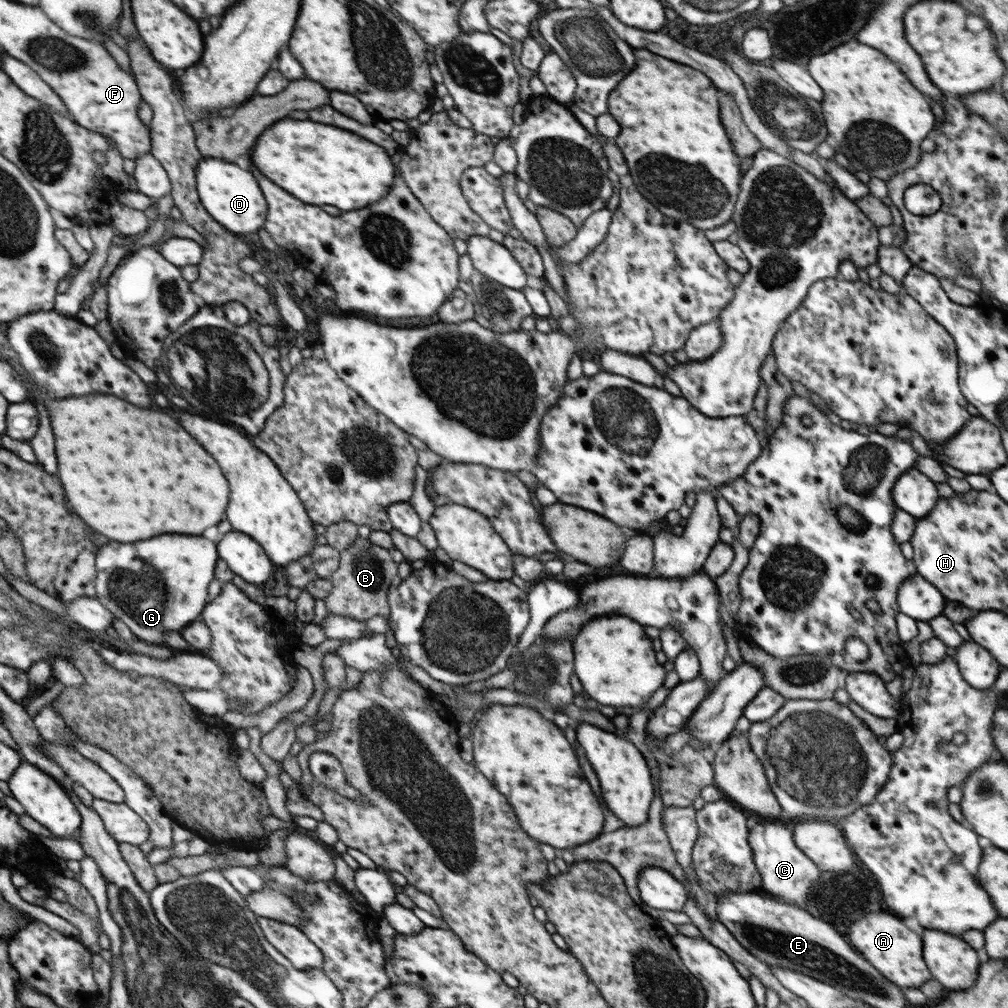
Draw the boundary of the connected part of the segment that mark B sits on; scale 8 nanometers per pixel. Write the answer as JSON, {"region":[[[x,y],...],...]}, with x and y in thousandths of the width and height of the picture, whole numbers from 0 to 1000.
{"region":[[[354,532],[343,546],[336,548],[336,563],[327,573],[330,582],[321,594],[325,609],[361,616],[377,610],[385,615],[387,603],[384,587],[388,574],[394,570],[394,560],[387,552],[386,546],[369,540],[365,534]]]}

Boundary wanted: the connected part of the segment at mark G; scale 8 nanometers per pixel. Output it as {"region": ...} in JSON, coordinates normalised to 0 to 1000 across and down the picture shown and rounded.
{"region":[[[163,530],[159,534],[149,534],[143,538],[113,538],[98,543],[99,558],[94,564],[99,565],[99,577],[94,577],[99,585],[96,593],[107,603],[114,614],[127,620],[135,634],[148,638],[162,639],[162,631],[169,626],[180,626],[200,612],[200,605],[206,599],[206,579],[212,575],[212,562],[215,562],[216,549],[212,538],[198,532],[183,530]]]}

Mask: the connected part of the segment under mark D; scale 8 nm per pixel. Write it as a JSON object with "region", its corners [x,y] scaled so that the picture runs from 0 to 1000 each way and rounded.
{"region":[[[201,156],[194,170],[197,196],[206,212],[209,212],[214,220],[225,225],[234,233],[256,230],[258,226],[261,226],[266,206],[264,206],[264,198],[260,194],[260,188],[252,179],[249,170],[244,171],[234,163],[228,163],[228,161],[222,161],[222,159],[212,156]]]}

